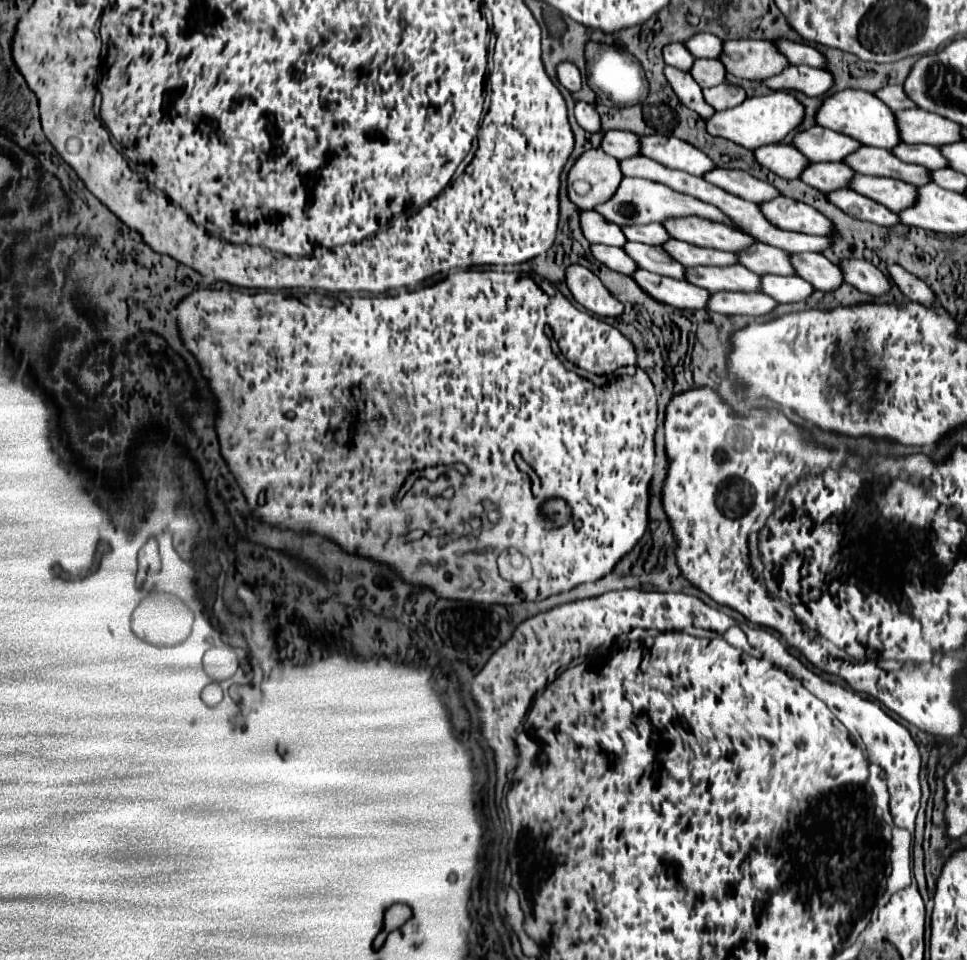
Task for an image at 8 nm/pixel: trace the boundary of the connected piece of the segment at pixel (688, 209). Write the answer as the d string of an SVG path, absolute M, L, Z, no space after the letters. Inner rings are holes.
M623 178L621 190L617 190L617 194L609 202L605 202L605 206L597 206L597 212L603 214L609 222L615 222L617 226L635 226L635 224L665 222L669 218L699 216L699 218L705 218L711 222L721 222L721 224L727 224L727 226L739 230L739 226L727 214L723 214L717 206L701 202L701 200L687 196L687 194L675 192L675 190L667 188L665 184L643 180L643 178Z

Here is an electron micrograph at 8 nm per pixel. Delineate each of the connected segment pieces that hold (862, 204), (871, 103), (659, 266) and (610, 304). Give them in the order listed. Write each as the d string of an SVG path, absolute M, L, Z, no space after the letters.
M837 190L837 192L829 192L829 198L833 198L833 202L837 202L837 206L841 206L841 210L853 214L853 218L861 218L879 226L897 226L901 224L901 218L897 212L885 208L883 204L865 198L863 194L855 192L855 190Z
M843 90L843 92L835 92L833 96L829 96L817 112L817 124L831 128L835 132L847 134L863 142L865 146L893 150L897 144L901 144L899 124L897 124L893 110L885 102L881 102L875 94L865 92L865 90Z
M627 242L625 252L631 258L635 258L639 268L643 268L643 270L649 270L649 272L655 272L661 276L669 276L669 278L677 278L677 280L685 280L687 268L681 262L677 262L675 258L671 258L661 246Z
M575 264L567 268L567 286L573 298L597 316L619 316L625 310L625 306L585 266Z

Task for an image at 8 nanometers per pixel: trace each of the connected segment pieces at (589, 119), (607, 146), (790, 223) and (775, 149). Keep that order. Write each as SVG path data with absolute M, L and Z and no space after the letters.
M577 102L575 118L587 132L601 132L601 116L597 110L587 102Z
M611 130L605 134L601 142L601 150L609 156L615 156L617 160L641 156L641 138L633 132L623 130Z
M779 196L773 202L763 202L761 208L765 210L765 218L783 230L801 230L805 234L835 234L835 224L821 214L817 208Z
M773 144L773 146L761 146L755 150L757 162L761 166L769 168L771 172L779 174L781 178L793 180L803 174L805 168L811 166L805 154L801 154L795 146L791 144Z

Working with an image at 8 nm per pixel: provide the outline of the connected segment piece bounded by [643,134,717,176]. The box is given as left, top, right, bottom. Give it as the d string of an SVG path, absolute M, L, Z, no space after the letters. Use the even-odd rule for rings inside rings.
M663 134L645 136L645 154L643 156L655 158L663 166L683 170L683 172L689 172L695 176L705 176L707 172L717 168L717 164L713 164L713 160L705 152L697 150L689 142L681 142L679 138L663 136Z

